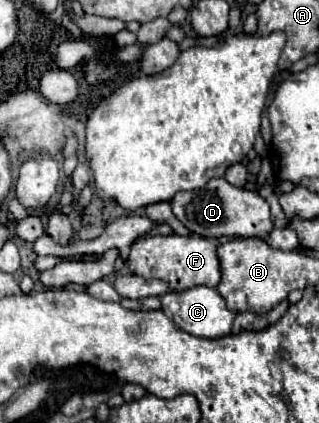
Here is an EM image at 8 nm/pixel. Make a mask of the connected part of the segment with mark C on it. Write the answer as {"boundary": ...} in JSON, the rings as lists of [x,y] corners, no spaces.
{"boundary":[[[198,285],[192,289],[184,289],[184,291],[168,291],[166,295],[160,297],[160,301],[162,301],[162,311],[174,321],[174,325],[180,331],[186,331],[186,333],[196,335],[196,337],[206,337],[206,339],[230,335],[234,313],[230,313],[226,309],[222,295],[212,287]]]}

